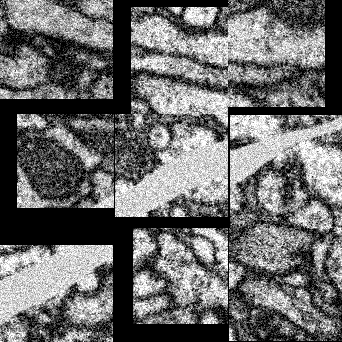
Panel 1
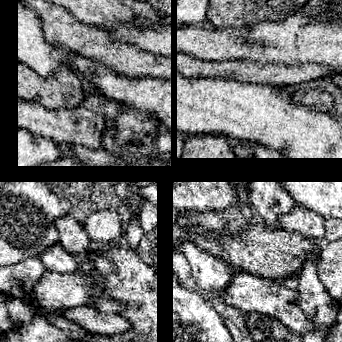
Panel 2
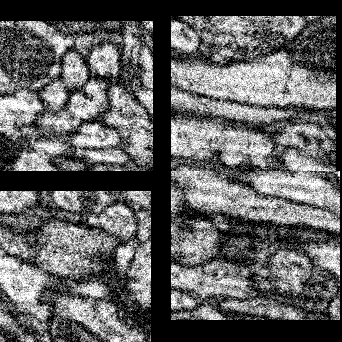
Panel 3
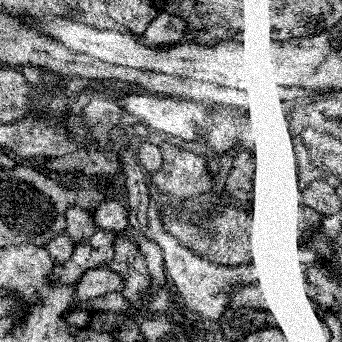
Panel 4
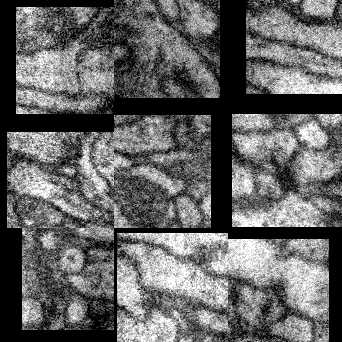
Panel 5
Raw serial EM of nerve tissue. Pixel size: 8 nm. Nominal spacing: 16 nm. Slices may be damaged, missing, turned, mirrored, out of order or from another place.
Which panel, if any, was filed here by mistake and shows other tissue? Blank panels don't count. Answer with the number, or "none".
none

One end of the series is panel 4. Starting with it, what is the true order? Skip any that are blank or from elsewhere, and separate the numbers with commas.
4, 3, 1, 5, 2

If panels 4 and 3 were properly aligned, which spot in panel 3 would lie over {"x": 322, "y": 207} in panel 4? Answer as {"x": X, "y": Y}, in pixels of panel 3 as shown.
{"x": 117, "y": 232}

